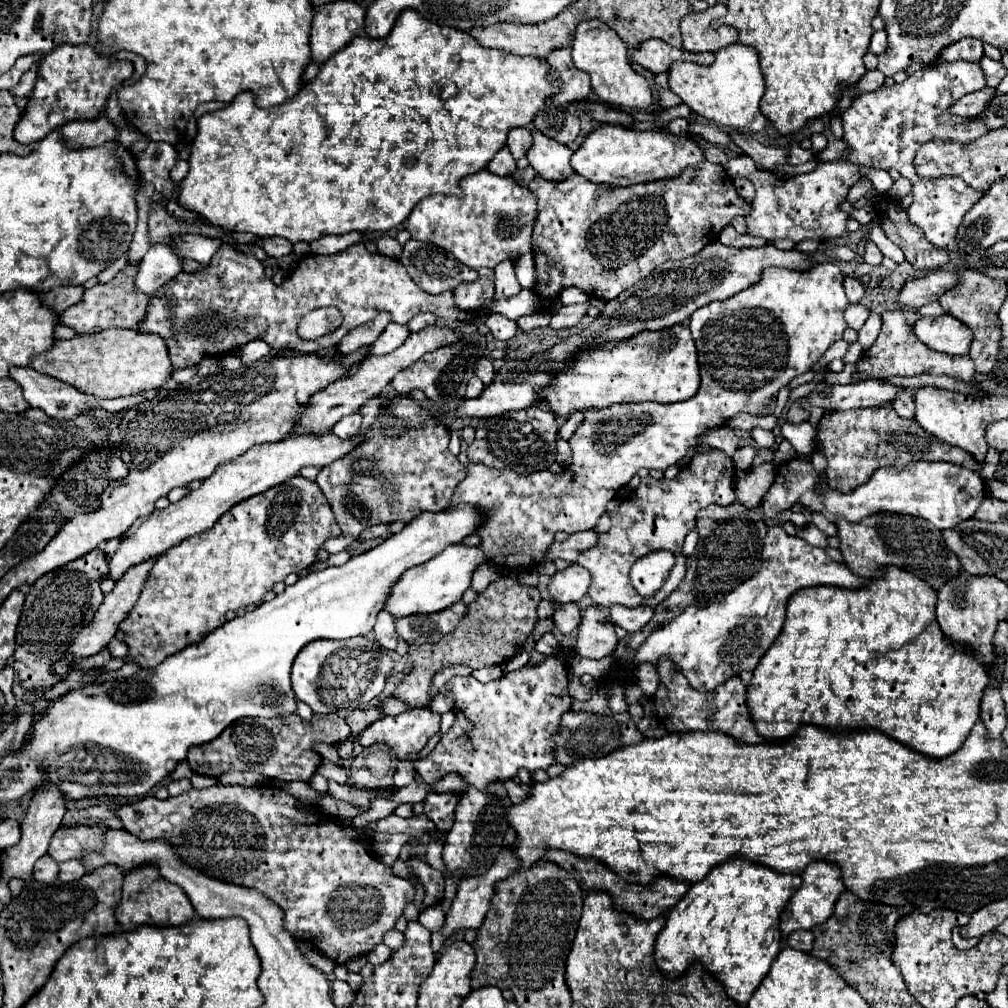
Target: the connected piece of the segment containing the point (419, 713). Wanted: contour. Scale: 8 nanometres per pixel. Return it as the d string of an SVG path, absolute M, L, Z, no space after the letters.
M412 708L398 716L376 720L358 736L358 744L366 748L374 742L382 742L392 748L396 758L404 760L410 752L420 752L438 728L440 714L434 714L428 708Z

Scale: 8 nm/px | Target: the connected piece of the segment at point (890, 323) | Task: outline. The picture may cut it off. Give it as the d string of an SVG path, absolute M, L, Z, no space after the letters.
M900 310L884 312L882 320L884 324L876 342L856 362L856 374L852 376L852 382L872 380L872 378L890 378L890 376L918 376L918 374L932 374L932 376L946 374L958 380L972 382L976 370L974 370L974 362L970 360L970 356L942 356L940 352L926 348L926 344L922 344L914 336L912 326L908 326L906 316Z

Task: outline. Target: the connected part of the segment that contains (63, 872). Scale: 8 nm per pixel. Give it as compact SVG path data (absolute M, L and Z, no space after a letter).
M68 860L68 862L60 864L60 876L58 878L62 882L74 882L74 880L80 880L84 874L86 874L86 870L84 870L80 860Z

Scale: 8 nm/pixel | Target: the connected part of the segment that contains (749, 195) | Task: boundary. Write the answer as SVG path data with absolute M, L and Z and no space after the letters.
M734 178L734 188L740 194L740 198L744 198L746 202L754 200L754 184L746 178Z

